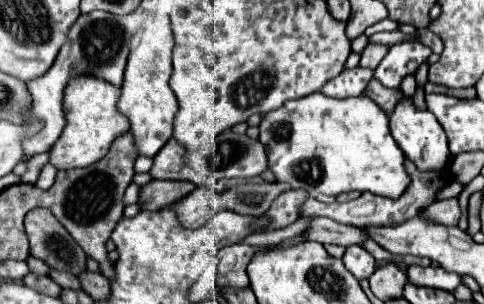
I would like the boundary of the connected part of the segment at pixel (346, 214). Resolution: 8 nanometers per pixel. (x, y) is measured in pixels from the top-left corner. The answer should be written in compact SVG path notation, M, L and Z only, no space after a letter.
M406 160L406 170L412 178L412 184L410 184L410 190L406 190L406 194L402 198L398 198L398 202L390 202L390 198L378 198L376 194L362 194L358 200L352 200L352 202L346 202L346 204L338 204L338 202L332 202L332 204L322 204L318 202L316 198L308 196L306 202L302 204L300 208L300 218L308 218L308 216L326 216L326 218L332 218L340 224L350 224L350 226L396 226L396 224L402 224L418 214L422 214L426 210L426 206L430 206L432 202L438 200L438 192L448 184L452 182L452 172L450 172L450 164L442 170L432 170L432 172L420 172L416 168L414 162Z

